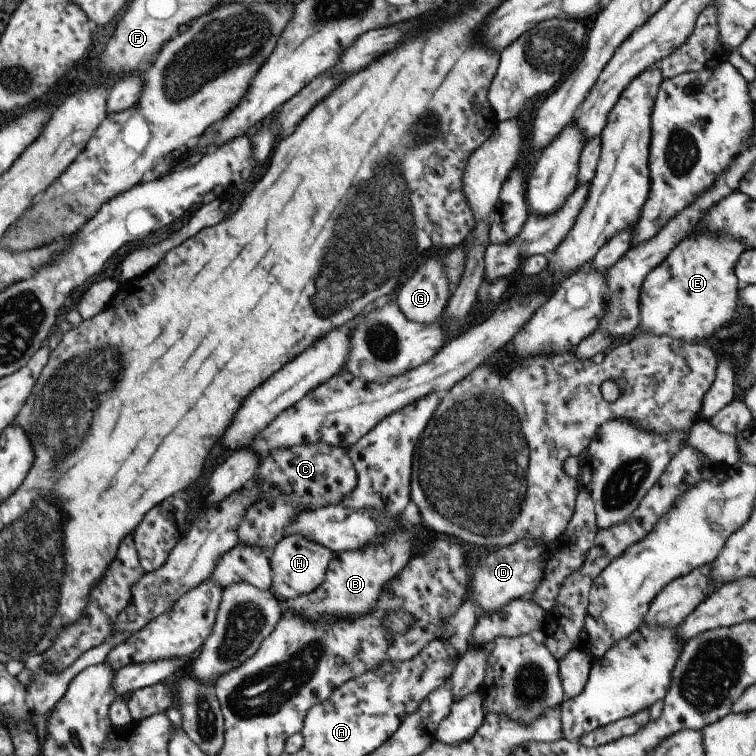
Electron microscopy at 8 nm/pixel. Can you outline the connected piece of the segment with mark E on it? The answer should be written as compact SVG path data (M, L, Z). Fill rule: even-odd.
M711 231L699 235L687 234L672 251L643 279L638 301L639 324L637 335L670 336L675 340L692 343L714 334L725 322L734 316L738 280L733 272L733 265L738 261L744 246L738 240L727 235L715 236Z

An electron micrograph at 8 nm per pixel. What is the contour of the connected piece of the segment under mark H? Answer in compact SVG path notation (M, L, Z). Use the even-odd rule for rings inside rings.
M289 535L282 537L269 554L272 576L269 588L271 594L275 595L277 600L285 602L296 596L313 592L322 583L331 559L332 552L328 548L313 541L308 541L302 536Z

